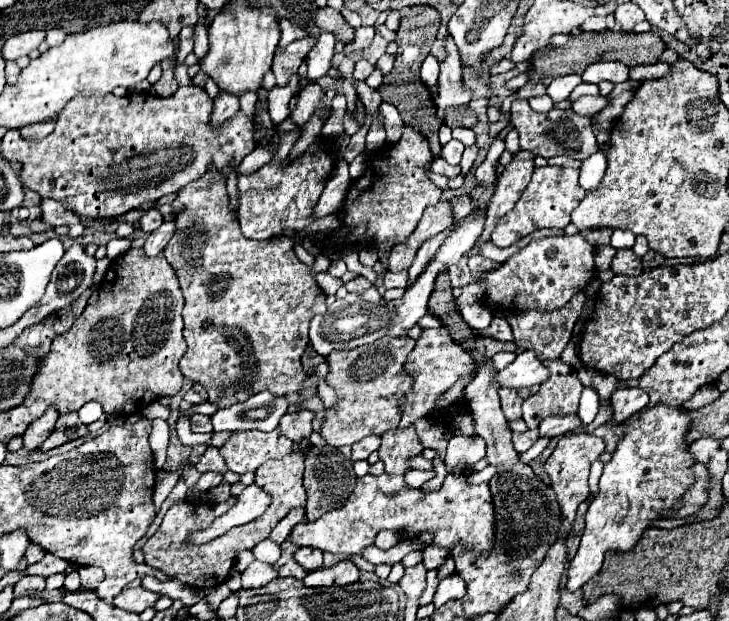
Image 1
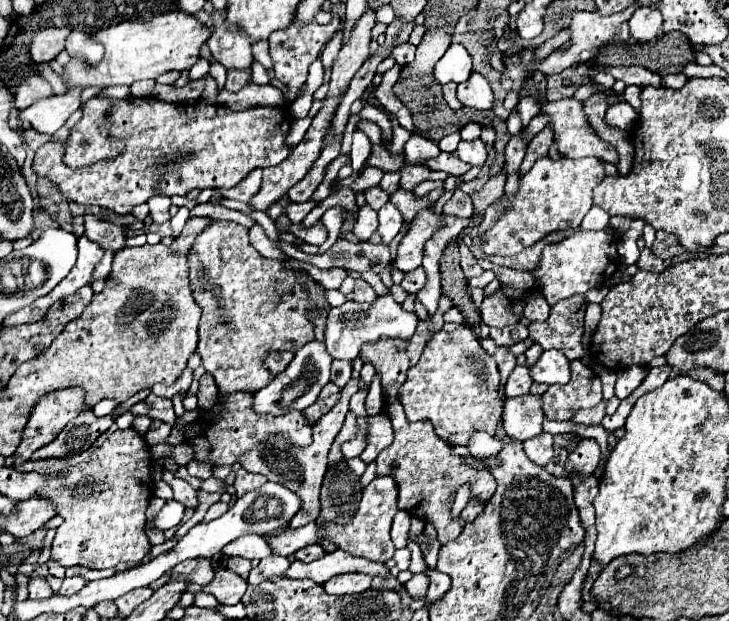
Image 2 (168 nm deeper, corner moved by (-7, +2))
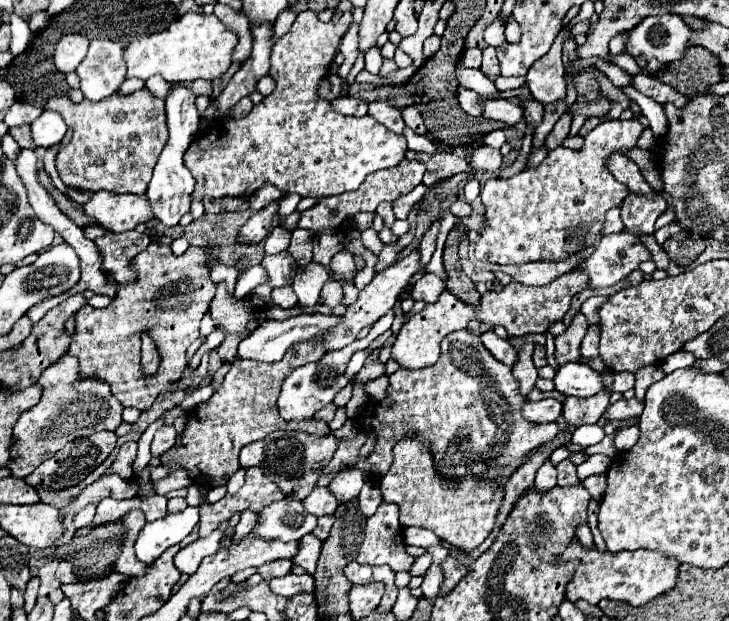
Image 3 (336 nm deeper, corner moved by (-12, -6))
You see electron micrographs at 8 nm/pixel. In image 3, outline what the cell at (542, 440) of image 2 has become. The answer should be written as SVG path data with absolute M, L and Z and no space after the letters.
M546 460L536 474L536 490L538 492L548 492L554 486L556 486L556 466L550 460Z

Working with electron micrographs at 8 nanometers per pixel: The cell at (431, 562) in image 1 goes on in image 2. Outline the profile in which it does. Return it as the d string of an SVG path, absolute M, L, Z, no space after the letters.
M393 402L387 410L391 422L393 422L393 432L395 440L389 448L385 448L377 456L377 476L393 476L397 486L399 486L399 508L407 510L413 516L427 518L435 524L439 542L447 544L453 542L465 524L457 520L451 520L451 490L457 490L461 484L469 482L471 484L471 496L479 500L489 500L497 488L495 478L487 470L473 470L461 462L461 456L453 456L449 452L449 444L443 442L429 420L421 422L407 422L403 406L399 402Z

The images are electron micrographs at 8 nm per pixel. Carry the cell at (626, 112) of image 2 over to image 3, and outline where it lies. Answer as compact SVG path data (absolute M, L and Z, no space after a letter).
M636 118L604 120L592 132L588 132L580 150L568 150L564 146L558 146L536 168L524 168L520 174L508 180L490 178L480 192L480 198L486 206L486 228L476 242L476 258L494 264L526 264L538 260L558 262L566 260L574 252L592 246L598 238L602 238L606 212L610 208L618 208L628 196L628 188L610 174L606 160L616 152L626 154L636 148L642 130L644 126Z

